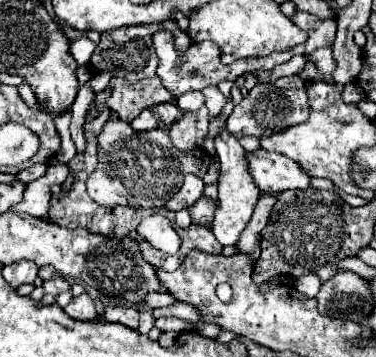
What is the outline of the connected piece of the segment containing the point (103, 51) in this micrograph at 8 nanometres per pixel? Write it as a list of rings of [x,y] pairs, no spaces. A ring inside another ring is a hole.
[[[173,19],[165,21],[165,23],[151,23],[151,25],[137,25],[137,27],[123,27],[123,29],[113,29],[101,35],[101,41],[91,57],[91,69],[95,73],[103,73],[109,71],[115,77],[123,77],[127,81],[141,81],[147,77],[155,75],[157,69],[157,57],[155,57],[155,49],[151,45],[151,33],[155,33],[157,29],[169,29],[175,37],[175,45],[177,49],[189,49],[191,39],[187,37],[187,33],[183,33],[177,23]]]

